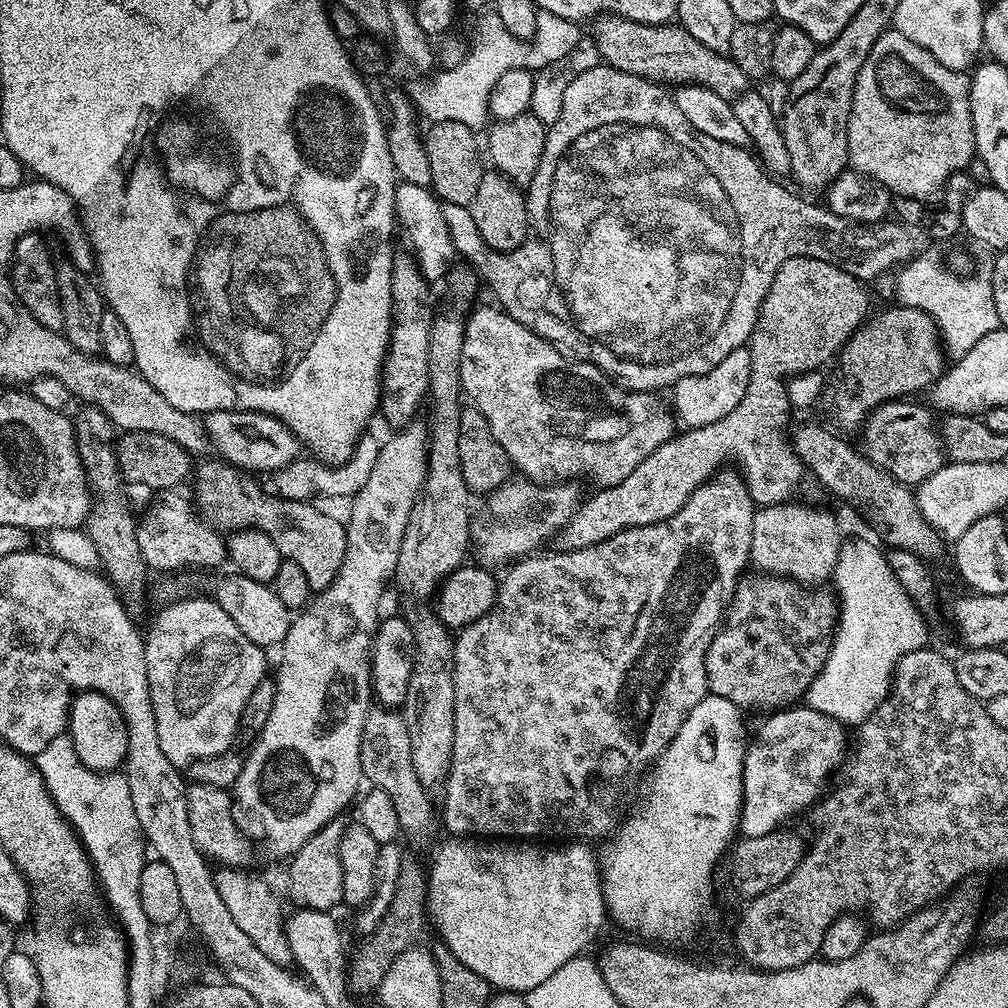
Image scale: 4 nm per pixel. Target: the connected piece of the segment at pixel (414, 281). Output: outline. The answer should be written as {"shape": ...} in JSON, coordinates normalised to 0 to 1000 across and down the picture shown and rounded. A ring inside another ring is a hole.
{"shape":[[[394,249],[389,256],[389,334],[385,340],[385,354],[377,375],[376,412],[381,412],[389,427],[396,427],[414,416],[417,400],[425,391],[425,356],[427,355],[427,327],[431,316],[425,299],[426,279],[417,271],[417,264],[408,249]]]}

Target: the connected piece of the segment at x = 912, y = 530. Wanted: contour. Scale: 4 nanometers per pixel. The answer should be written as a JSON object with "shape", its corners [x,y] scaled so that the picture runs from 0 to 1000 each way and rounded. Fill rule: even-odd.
{"shape":[[[794,421],[789,425],[790,422],[784,429],[786,444],[797,458],[799,465],[805,471],[807,468],[827,491],[834,492],[845,500],[854,500],[861,507],[862,514],[871,523],[877,524],[873,528],[872,535],[881,544],[903,546],[918,554],[936,550],[938,537],[933,529],[925,525],[919,514],[915,514],[911,506],[909,489],[902,481],[890,478],[882,468],[863,458],[856,447],[849,445],[848,448],[836,437],[838,434],[830,431],[824,424],[821,426],[813,421]]]}

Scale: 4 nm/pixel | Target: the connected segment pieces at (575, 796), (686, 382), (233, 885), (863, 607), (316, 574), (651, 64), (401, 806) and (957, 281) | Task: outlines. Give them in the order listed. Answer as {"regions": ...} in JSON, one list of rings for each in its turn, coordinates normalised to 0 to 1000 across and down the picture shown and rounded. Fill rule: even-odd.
{"regions":[[[[718,466],[713,469],[712,474],[707,475],[705,478],[699,480],[698,483],[690,486],[687,493],[681,498],[681,502],[677,502],[677,506],[673,506],[673,510],[669,510],[664,516],[649,518],[645,522],[637,522],[636,524],[618,524],[613,530],[601,534],[595,540],[581,542],[577,546],[569,546],[568,548],[544,546],[545,548],[541,547],[539,550],[522,552],[511,557],[511,559],[499,568],[499,570],[501,569],[500,575],[498,571],[492,584],[492,596],[488,604],[482,609],[478,609],[478,613],[474,613],[470,617],[463,619],[461,623],[455,624],[450,631],[451,639],[449,641],[448,659],[450,681],[450,740],[448,741],[448,759],[444,765],[444,777],[441,778],[438,783],[438,791],[440,790],[440,817],[448,824],[445,826],[447,826],[449,830],[536,831],[532,829],[563,829],[560,831],[570,831],[575,835],[588,835],[587,833],[593,832],[592,834],[594,834],[596,831],[602,830],[604,826],[616,816],[617,811],[624,801],[623,793],[626,792],[627,785],[629,785],[634,778],[636,781],[641,767],[646,763],[647,759],[651,757],[651,753],[656,750],[658,746],[663,744],[665,736],[673,728],[673,724],[677,720],[677,716],[680,712],[685,708],[685,704],[688,704],[688,700],[692,700],[692,696],[696,696],[699,690],[703,689],[702,674],[700,673],[700,649],[702,648],[704,637],[710,632],[710,628],[715,622],[720,610],[718,602],[722,601],[726,591],[730,588],[731,577],[734,576],[734,572],[739,564],[743,563],[744,534],[746,533],[746,523],[748,522],[748,510],[750,509],[750,505],[751,501],[747,500],[744,490],[742,489],[742,483],[738,481],[738,473],[734,471],[733,467]],[[706,596],[713,597],[715,603],[700,603]]],[[[741,344],[727,347],[720,351],[708,367],[700,367],[700,371],[688,371],[685,375],[677,375],[665,386],[665,404],[674,420],[680,426],[692,423],[704,423],[704,419],[712,419],[712,415],[720,415],[724,407],[736,399],[740,392],[740,383],[744,383],[744,351]]],[[[222,859],[218,863],[219,865],[213,866],[214,882],[216,887],[220,887],[220,895],[224,895],[224,903],[228,903],[232,915],[236,915],[238,922],[248,930],[248,935],[252,935],[252,938],[256,938],[256,942],[260,942],[260,946],[268,950],[268,954],[289,957],[290,943],[282,926],[284,905],[278,902],[278,893],[270,886],[269,879],[262,873],[245,869],[245,864],[233,860]]],[[[841,535],[834,539],[829,564],[824,569],[824,574],[829,575],[827,587],[831,592],[831,614],[825,643],[821,646],[815,665],[798,690],[801,701],[826,711],[839,720],[856,718],[866,704],[880,692],[881,684],[885,682],[885,666],[889,664],[889,658],[899,649],[922,638],[921,623],[913,612],[914,604],[906,599],[899,585],[895,585],[891,573],[887,573],[883,565],[878,545],[872,539],[869,540],[864,540],[861,536]]],[[[214,456],[199,457],[200,460],[197,459],[192,466],[195,492],[192,496],[201,511],[213,523],[224,528],[241,527],[243,524],[254,524],[262,528],[272,538],[272,542],[276,542],[283,556],[299,562],[311,588],[316,589],[328,581],[337,568],[339,554],[342,553],[344,523],[324,513],[313,504],[313,499],[280,496],[269,491],[266,493],[250,477],[253,475],[249,471],[240,471],[223,457]]],[[[599,14],[587,25],[585,36],[591,41],[596,61],[606,67],[639,75],[648,81],[675,79],[671,81],[697,83],[723,101],[743,90],[744,80],[736,65],[729,63],[721,55],[696,46],[696,42],[676,28],[674,23],[638,24],[620,17]]],[[[380,700],[366,703],[359,724],[359,740],[356,742],[358,769],[370,781],[382,784],[394,803],[398,826],[411,833],[419,830],[429,819],[431,808],[428,789],[418,780],[411,765],[410,745],[407,744],[407,728],[398,707]]],[[[915,250],[888,271],[889,294],[893,297],[890,299],[898,306],[918,310],[929,320],[936,344],[940,344],[944,355],[954,354],[965,345],[966,339],[971,339],[975,333],[993,324],[984,295],[983,277],[979,273],[949,272],[941,268],[938,262],[937,264],[931,255]]]]}

